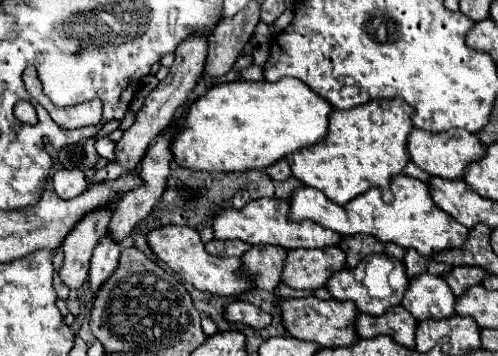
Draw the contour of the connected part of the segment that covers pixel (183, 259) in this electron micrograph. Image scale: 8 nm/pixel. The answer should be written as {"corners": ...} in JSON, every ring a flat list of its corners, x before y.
{"corners":[[168,224,168,226,154,228,146,234,146,242,160,260,164,260,176,274,180,274,188,284,192,284,198,290,206,290,206,292,212,292,216,296,236,296,244,290,254,288,254,284,248,278,240,278,236,274,240,268,240,258,210,256,204,250,204,244,202,244,198,232,190,226]]}

